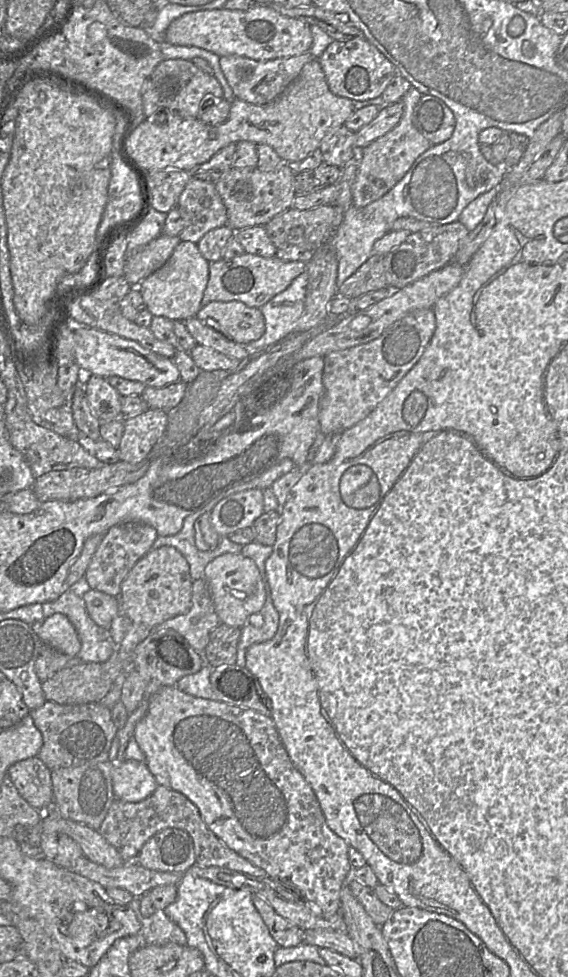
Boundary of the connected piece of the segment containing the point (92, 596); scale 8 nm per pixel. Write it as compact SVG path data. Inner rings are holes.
M83 587L82 598L89 616L104 629L109 629L112 620L121 613L118 597Z

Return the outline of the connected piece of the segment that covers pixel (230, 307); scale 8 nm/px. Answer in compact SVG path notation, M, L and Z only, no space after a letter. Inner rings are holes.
M236 300L212 301L202 306L195 316L241 344L253 342L265 332L265 319L260 309Z

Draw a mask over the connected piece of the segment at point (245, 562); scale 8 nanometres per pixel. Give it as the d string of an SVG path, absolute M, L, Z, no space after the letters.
M224 553L205 568L205 576L215 611L221 623L242 628L247 618L262 610L266 592L260 571L255 561L242 553Z

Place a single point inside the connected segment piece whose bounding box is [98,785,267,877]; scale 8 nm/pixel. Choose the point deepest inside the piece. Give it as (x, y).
(127, 826)

